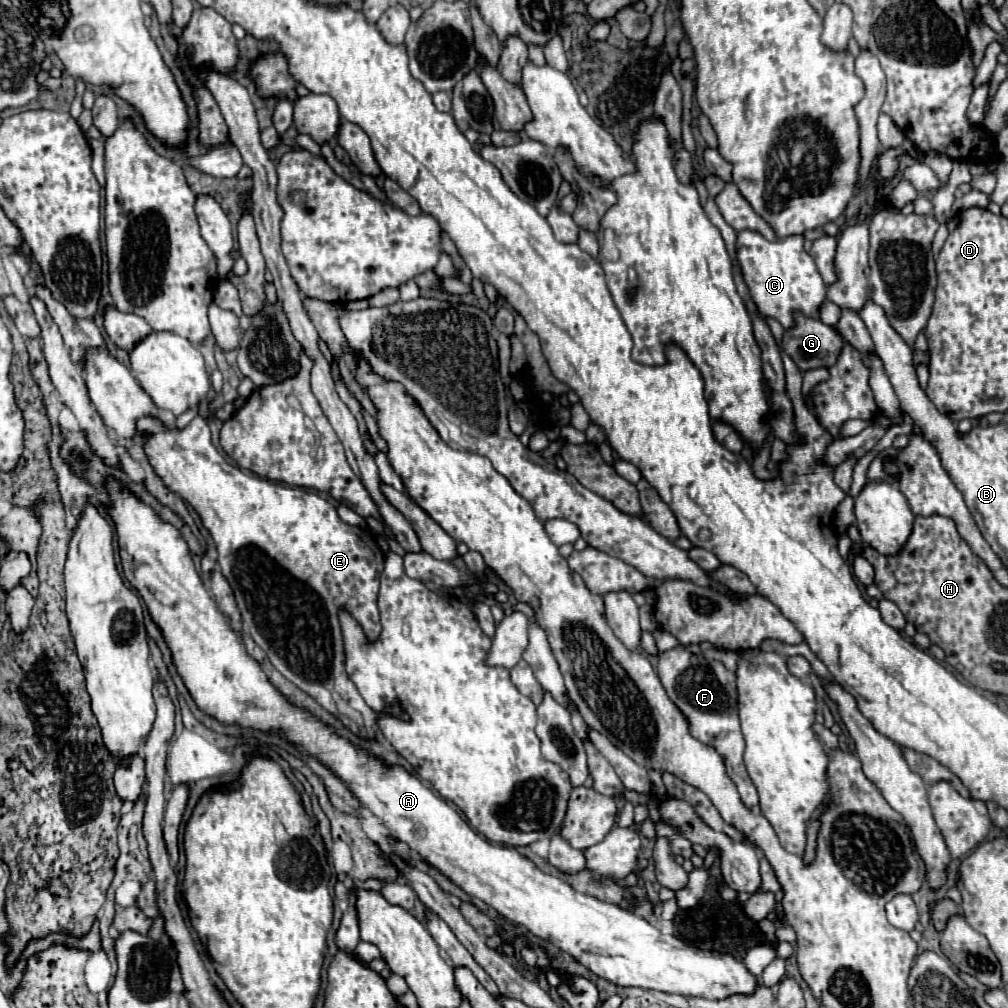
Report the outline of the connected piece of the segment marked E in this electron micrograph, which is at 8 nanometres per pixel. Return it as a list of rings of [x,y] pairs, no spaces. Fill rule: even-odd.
[[[196,416],[182,430],[176,430],[162,420],[140,418],[138,432],[144,438],[144,448],[150,464],[154,466],[166,488],[184,498],[200,514],[204,528],[210,532],[218,550],[220,572],[234,590],[244,626],[256,646],[266,652],[274,668],[284,678],[310,694],[324,710],[334,714],[356,736],[360,736],[362,732],[356,720],[350,716],[350,710],[360,714],[364,726],[374,738],[372,728],[378,724],[380,712],[372,710],[362,700],[356,686],[346,674],[338,620],[338,612],[348,610],[350,616],[362,626],[368,642],[376,642],[380,636],[378,586],[384,568],[384,554],[378,550],[372,536],[368,540],[368,534],[362,536],[360,528],[342,522],[336,506],[314,492],[262,478],[238,466],[230,466],[214,448],[210,440],[210,428],[202,416]]]

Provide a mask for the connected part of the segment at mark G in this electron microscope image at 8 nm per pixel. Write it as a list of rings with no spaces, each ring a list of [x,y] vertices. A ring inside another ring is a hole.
[[[796,312],[794,320],[796,326],[784,334],[782,346],[800,372],[834,366],[844,346],[842,336],[818,318],[806,318]]]

